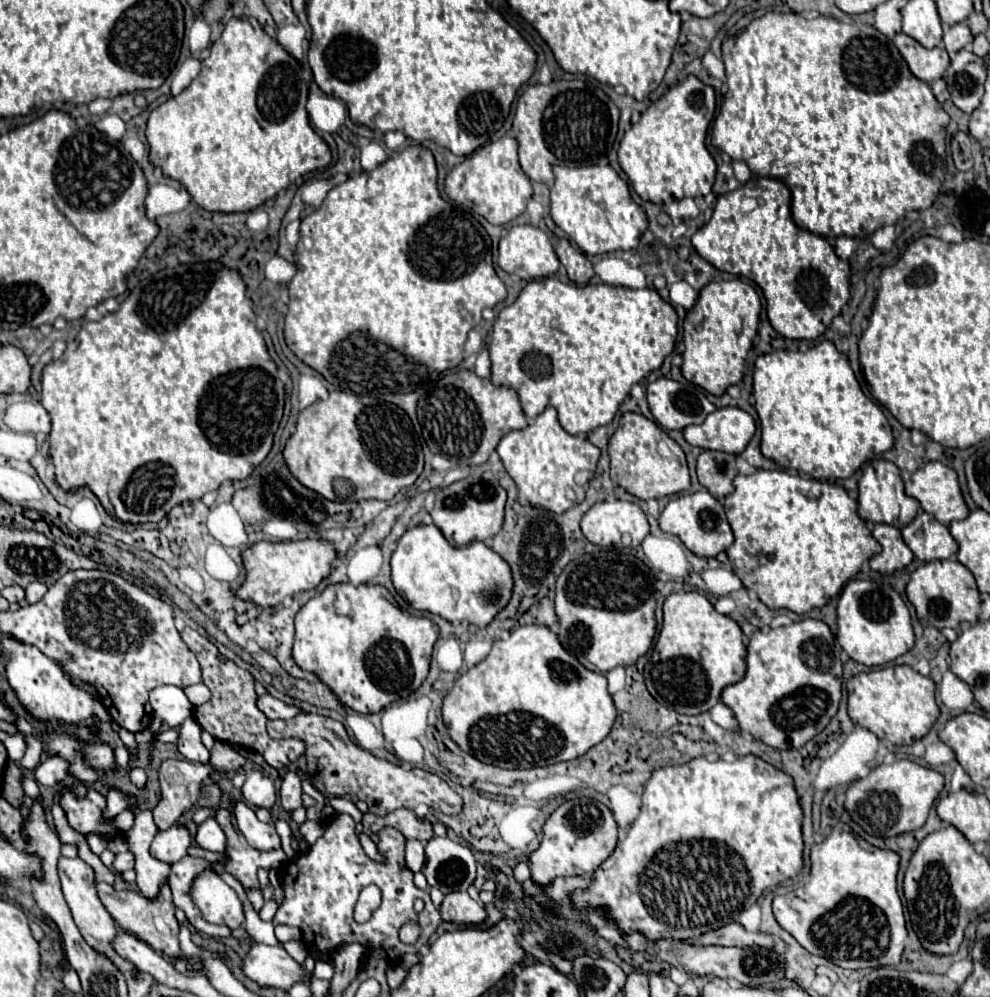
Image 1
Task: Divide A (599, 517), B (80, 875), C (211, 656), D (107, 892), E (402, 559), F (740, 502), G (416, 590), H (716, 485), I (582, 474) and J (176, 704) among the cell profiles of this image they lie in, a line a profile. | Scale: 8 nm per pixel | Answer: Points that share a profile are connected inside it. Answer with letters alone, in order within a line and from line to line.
A
B
C
D
E G
F
H
I
J

